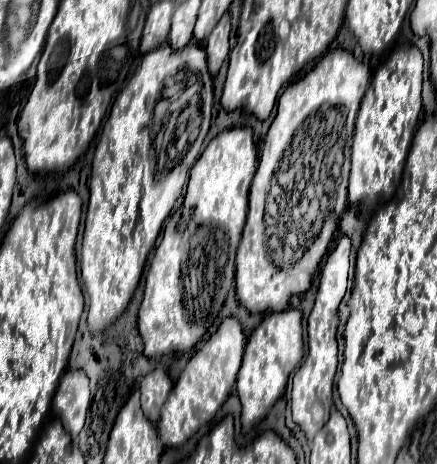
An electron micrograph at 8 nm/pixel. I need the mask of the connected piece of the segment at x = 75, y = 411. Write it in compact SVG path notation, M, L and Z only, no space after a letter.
M65 370L53 396L53 410L61 418L65 432L75 440L83 428L85 414L89 410L89 380L81 370Z

